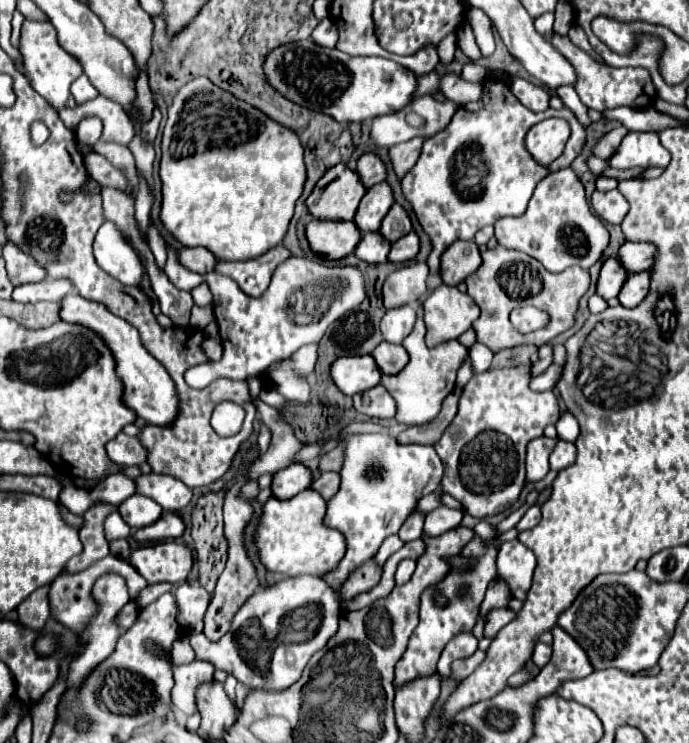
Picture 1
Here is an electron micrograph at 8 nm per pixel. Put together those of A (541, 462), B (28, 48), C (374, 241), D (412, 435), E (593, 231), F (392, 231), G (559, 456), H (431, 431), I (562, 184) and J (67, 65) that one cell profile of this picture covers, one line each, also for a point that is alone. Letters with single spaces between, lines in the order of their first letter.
A
B J
C
D H
E I
F
G

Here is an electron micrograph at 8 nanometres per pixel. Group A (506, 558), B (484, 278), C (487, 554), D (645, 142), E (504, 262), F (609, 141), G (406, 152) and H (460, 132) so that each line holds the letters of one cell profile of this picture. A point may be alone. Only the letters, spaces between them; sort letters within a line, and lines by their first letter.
A
B E
C
D
F
G
H

